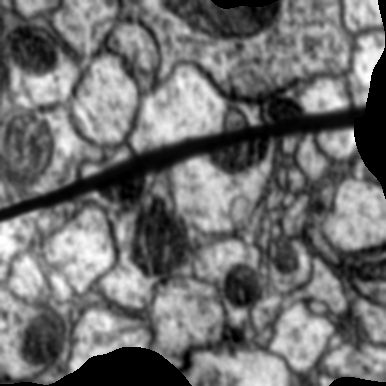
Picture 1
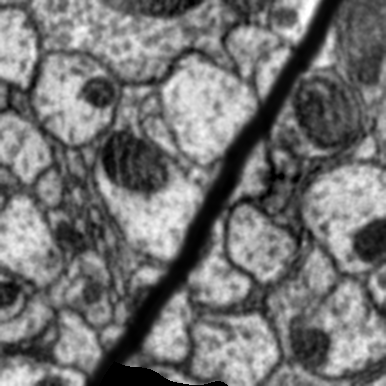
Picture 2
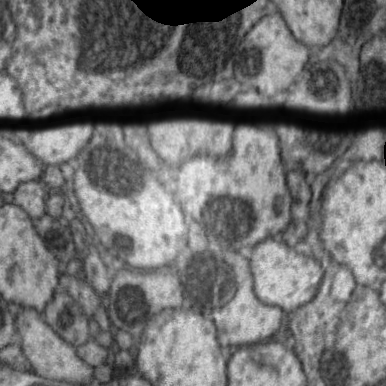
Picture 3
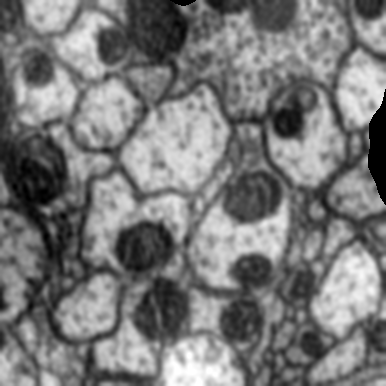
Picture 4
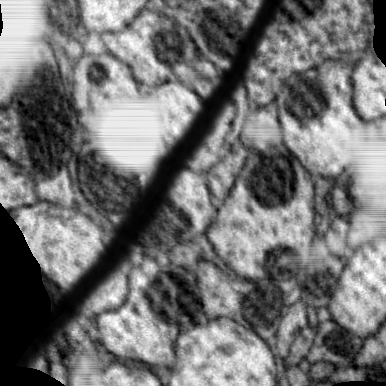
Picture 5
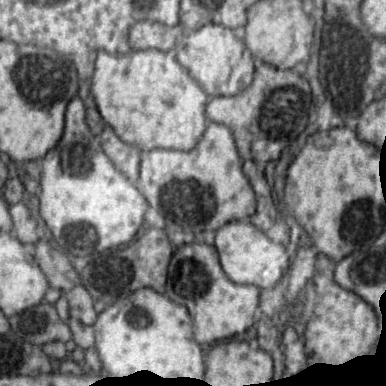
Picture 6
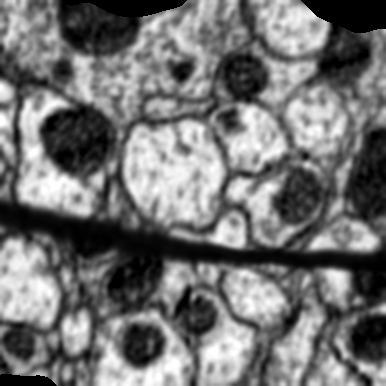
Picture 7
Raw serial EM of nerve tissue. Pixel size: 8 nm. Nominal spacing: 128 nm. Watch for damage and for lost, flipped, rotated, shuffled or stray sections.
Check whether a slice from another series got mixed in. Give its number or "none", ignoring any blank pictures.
none

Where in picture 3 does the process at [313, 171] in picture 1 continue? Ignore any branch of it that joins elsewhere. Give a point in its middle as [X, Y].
[28, 196]

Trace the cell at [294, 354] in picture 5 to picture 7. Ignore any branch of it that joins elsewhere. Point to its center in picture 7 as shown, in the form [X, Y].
[81, 385]

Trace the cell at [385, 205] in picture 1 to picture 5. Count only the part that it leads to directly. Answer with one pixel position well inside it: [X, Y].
[368, 291]

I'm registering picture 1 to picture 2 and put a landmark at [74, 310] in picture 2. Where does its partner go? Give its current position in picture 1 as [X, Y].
[311, 289]

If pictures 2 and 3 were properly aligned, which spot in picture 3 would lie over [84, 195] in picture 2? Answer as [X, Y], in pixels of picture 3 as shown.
[67, 201]

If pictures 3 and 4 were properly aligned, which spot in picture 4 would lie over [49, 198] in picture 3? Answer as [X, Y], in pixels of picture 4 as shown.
[317, 230]

